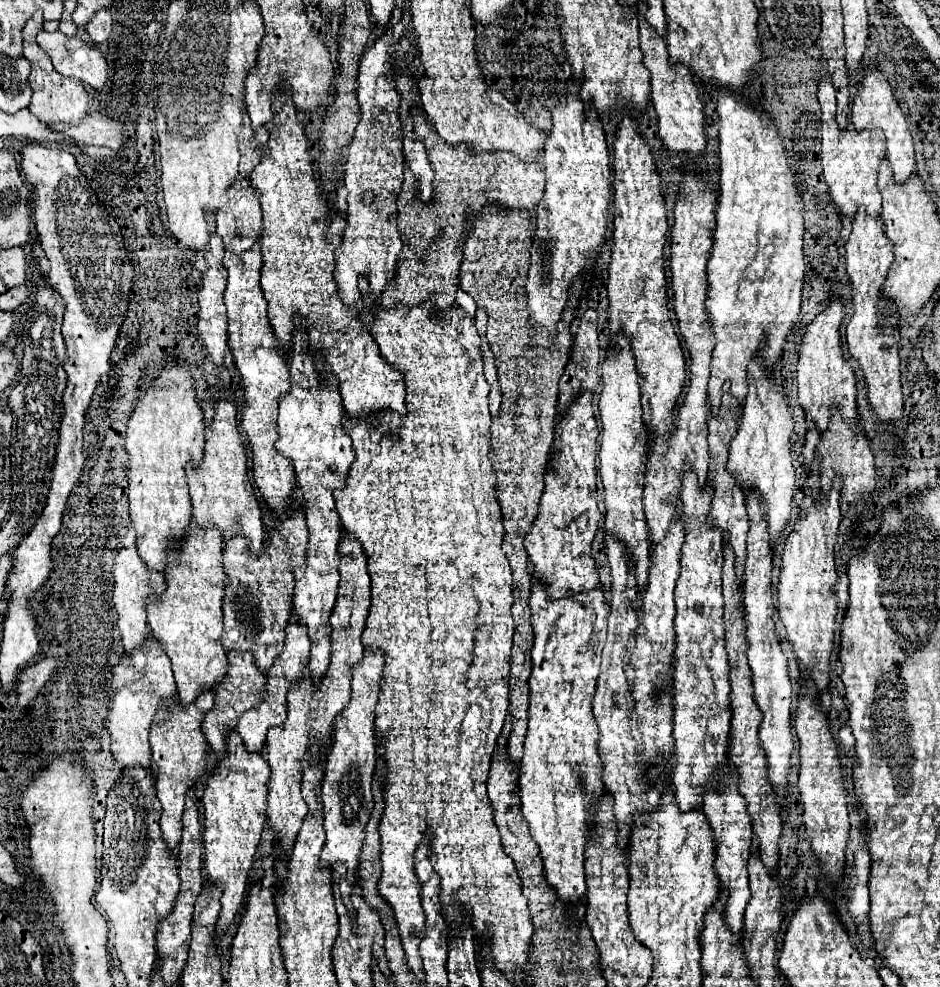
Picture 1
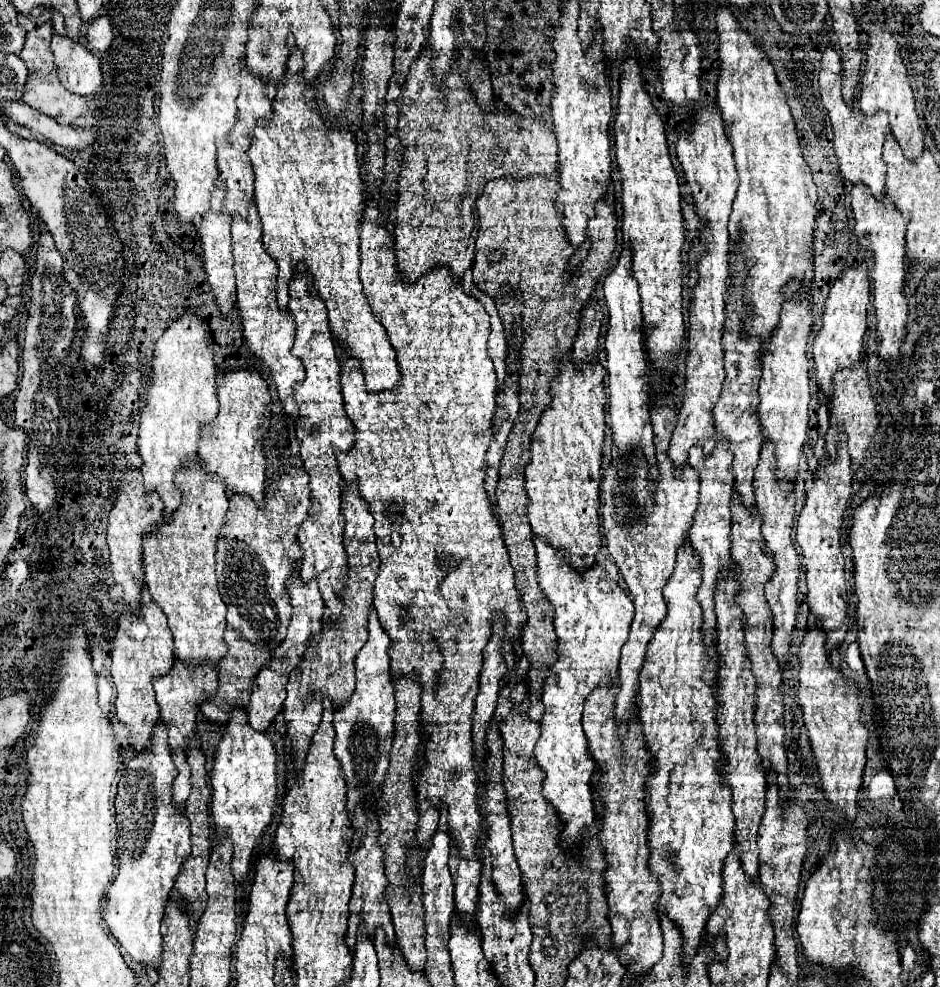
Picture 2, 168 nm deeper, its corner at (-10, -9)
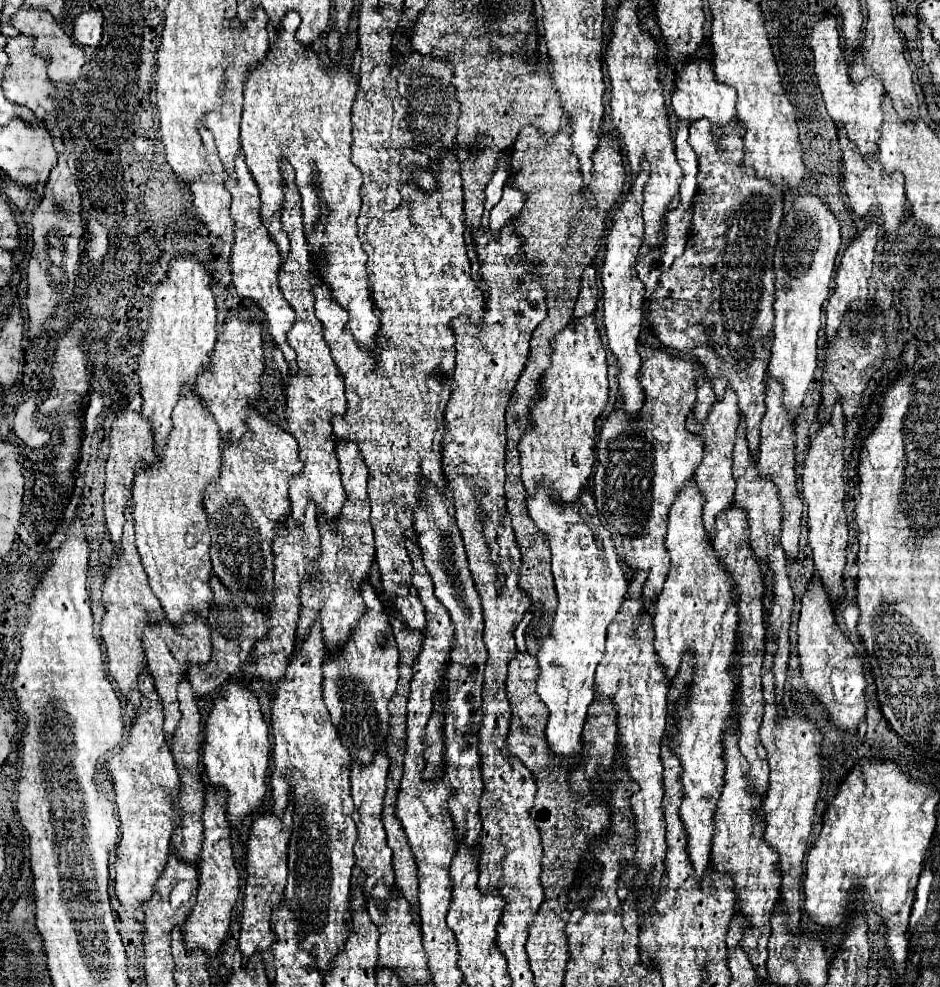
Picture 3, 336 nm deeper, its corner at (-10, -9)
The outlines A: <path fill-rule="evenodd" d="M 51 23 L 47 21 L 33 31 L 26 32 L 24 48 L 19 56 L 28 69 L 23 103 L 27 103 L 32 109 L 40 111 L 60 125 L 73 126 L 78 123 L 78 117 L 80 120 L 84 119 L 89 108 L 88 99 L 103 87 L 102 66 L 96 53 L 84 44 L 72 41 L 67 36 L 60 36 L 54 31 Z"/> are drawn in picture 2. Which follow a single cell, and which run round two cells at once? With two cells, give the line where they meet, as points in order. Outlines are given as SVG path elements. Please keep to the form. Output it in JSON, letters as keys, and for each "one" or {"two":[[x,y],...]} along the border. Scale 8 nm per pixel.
{"A":{"two":[[54,31],[49,48],[58,80],[68,90],[89,97]]}}

